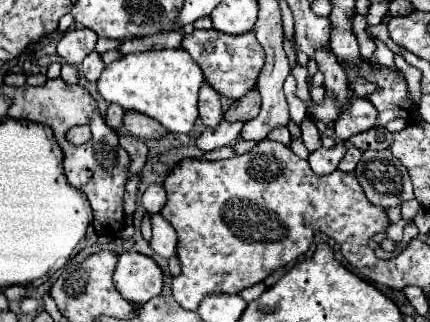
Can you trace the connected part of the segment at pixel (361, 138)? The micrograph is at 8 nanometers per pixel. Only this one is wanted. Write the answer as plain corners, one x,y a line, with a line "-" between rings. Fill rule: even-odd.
374,126
366,132
360,132
350,138
350,144
360,150
384,150
392,144
394,134
388,132
384,126

